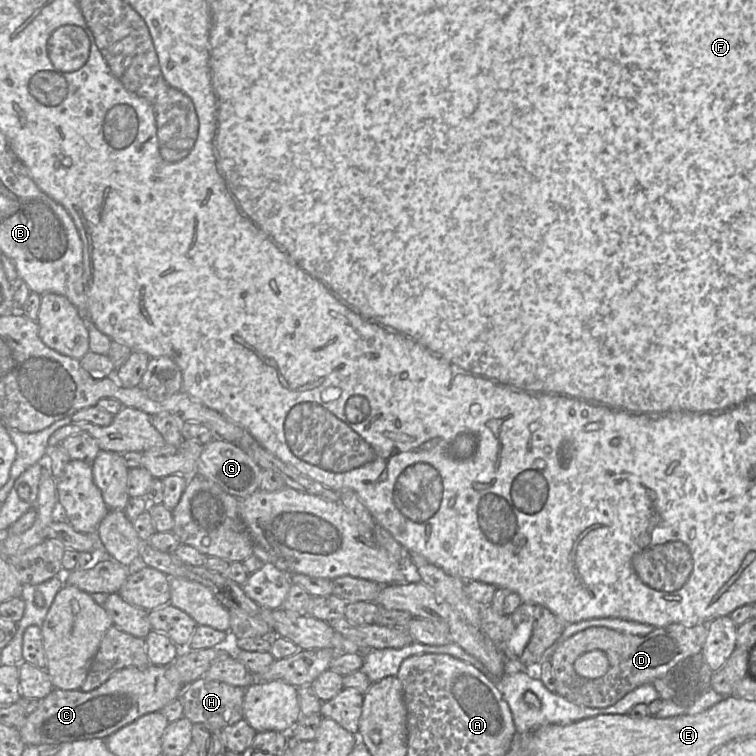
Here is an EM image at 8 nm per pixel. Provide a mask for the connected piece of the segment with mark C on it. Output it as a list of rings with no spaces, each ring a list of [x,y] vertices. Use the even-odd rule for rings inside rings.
[[[151,664],[145,668],[128,667],[116,671],[105,683],[89,692],[83,692],[80,689],[53,689],[41,700],[38,708],[27,716],[26,722],[19,728],[21,739],[26,746],[61,744],[93,738],[106,739],[141,716],[160,711],[167,704],[179,698],[186,686],[169,681],[165,670],[166,666]]]

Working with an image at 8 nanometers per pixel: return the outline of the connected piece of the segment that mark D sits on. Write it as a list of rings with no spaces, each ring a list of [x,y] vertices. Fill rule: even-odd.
[[[673,623],[655,627],[646,635],[626,634],[601,626],[581,630],[562,642],[551,656],[556,693],[579,706],[612,706],[637,687],[652,684],[654,680],[662,678],[683,659],[702,652],[708,634],[707,625],[687,626]],[[592,650],[603,651],[609,661],[606,674],[595,679],[582,677],[574,669],[575,660]]]

